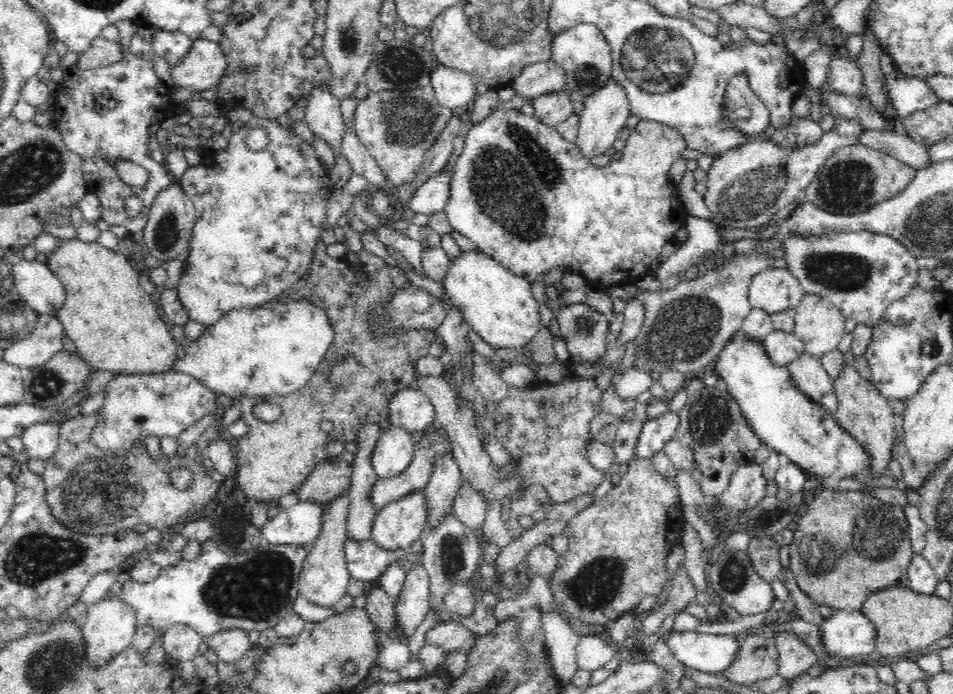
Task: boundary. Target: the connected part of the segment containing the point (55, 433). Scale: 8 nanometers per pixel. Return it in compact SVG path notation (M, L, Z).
M36 422L22 432L24 452L34 460L52 459L59 446L59 431L61 426L55 422Z

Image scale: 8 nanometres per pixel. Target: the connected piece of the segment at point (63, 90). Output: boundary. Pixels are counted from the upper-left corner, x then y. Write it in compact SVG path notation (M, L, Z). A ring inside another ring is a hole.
M130 52L120 62L98 68L84 68L78 62L70 64L64 68L63 78L53 93L56 129L80 160L88 192L100 197L102 218L110 226L125 226L130 234L144 230L156 197L177 183L165 163L150 158L146 145L148 128L162 123L173 111L171 94L168 85L156 76L152 61ZM126 162L148 169L150 182L142 187L126 184L118 173L118 168ZM130 198L139 200L139 209L133 215L128 209Z

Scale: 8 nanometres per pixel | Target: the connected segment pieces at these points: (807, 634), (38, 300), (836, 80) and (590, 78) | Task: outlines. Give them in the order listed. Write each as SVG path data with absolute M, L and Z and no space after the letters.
M800 617L794 618L794 620L788 620L788 622L778 622L778 624L769 623L766 625L752 626L752 628L747 629L748 636L758 636L760 630L768 630L770 634L773 634L774 637L779 635L792 635L798 639L798 641L804 643L813 651L816 651L818 654L823 655L824 649L822 649L820 643L820 629L817 624L813 622L806 622Z
M41 262L14 263L11 271L21 299L39 316L57 317L66 306L66 285Z
M841 49L841 56L834 56L827 69L827 89L842 96L863 96L863 74L857 60L848 60L848 54Z
M583 23L558 33L552 44L552 61L564 67L569 92L588 98L611 81L613 58L606 35L596 24Z

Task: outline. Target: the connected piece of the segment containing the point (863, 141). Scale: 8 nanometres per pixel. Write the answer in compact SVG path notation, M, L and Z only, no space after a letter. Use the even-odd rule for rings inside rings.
M862 129L857 143L874 150L888 152L915 169L923 169L930 165L928 147L909 136L882 134L877 130Z

